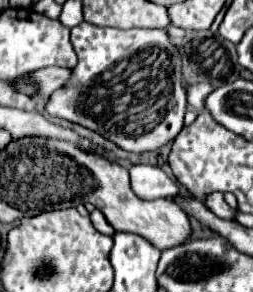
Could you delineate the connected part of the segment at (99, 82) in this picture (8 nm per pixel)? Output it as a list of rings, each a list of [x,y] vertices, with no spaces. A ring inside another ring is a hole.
[[[83,22],[71,28],[71,44],[77,52],[77,66],[73,68],[71,80],[49,96],[49,104],[45,104],[45,112],[57,118],[65,118],[69,122],[81,124],[93,132],[99,132],[107,140],[115,142],[119,148],[145,154],[161,150],[171,144],[183,128],[183,114],[187,110],[185,98],[185,78],[181,74],[181,56],[177,48],[169,42],[165,30],[151,28],[101,28],[89,22]]]

